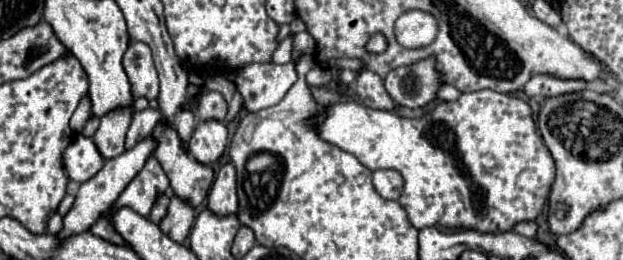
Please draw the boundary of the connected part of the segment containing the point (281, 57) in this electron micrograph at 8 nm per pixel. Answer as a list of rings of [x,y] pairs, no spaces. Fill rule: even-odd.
[[[292,33],[280,43],[280,47],[274,51],[274,55],[272,55],[272,61],[274,63],[288,63],[292,59]]]

